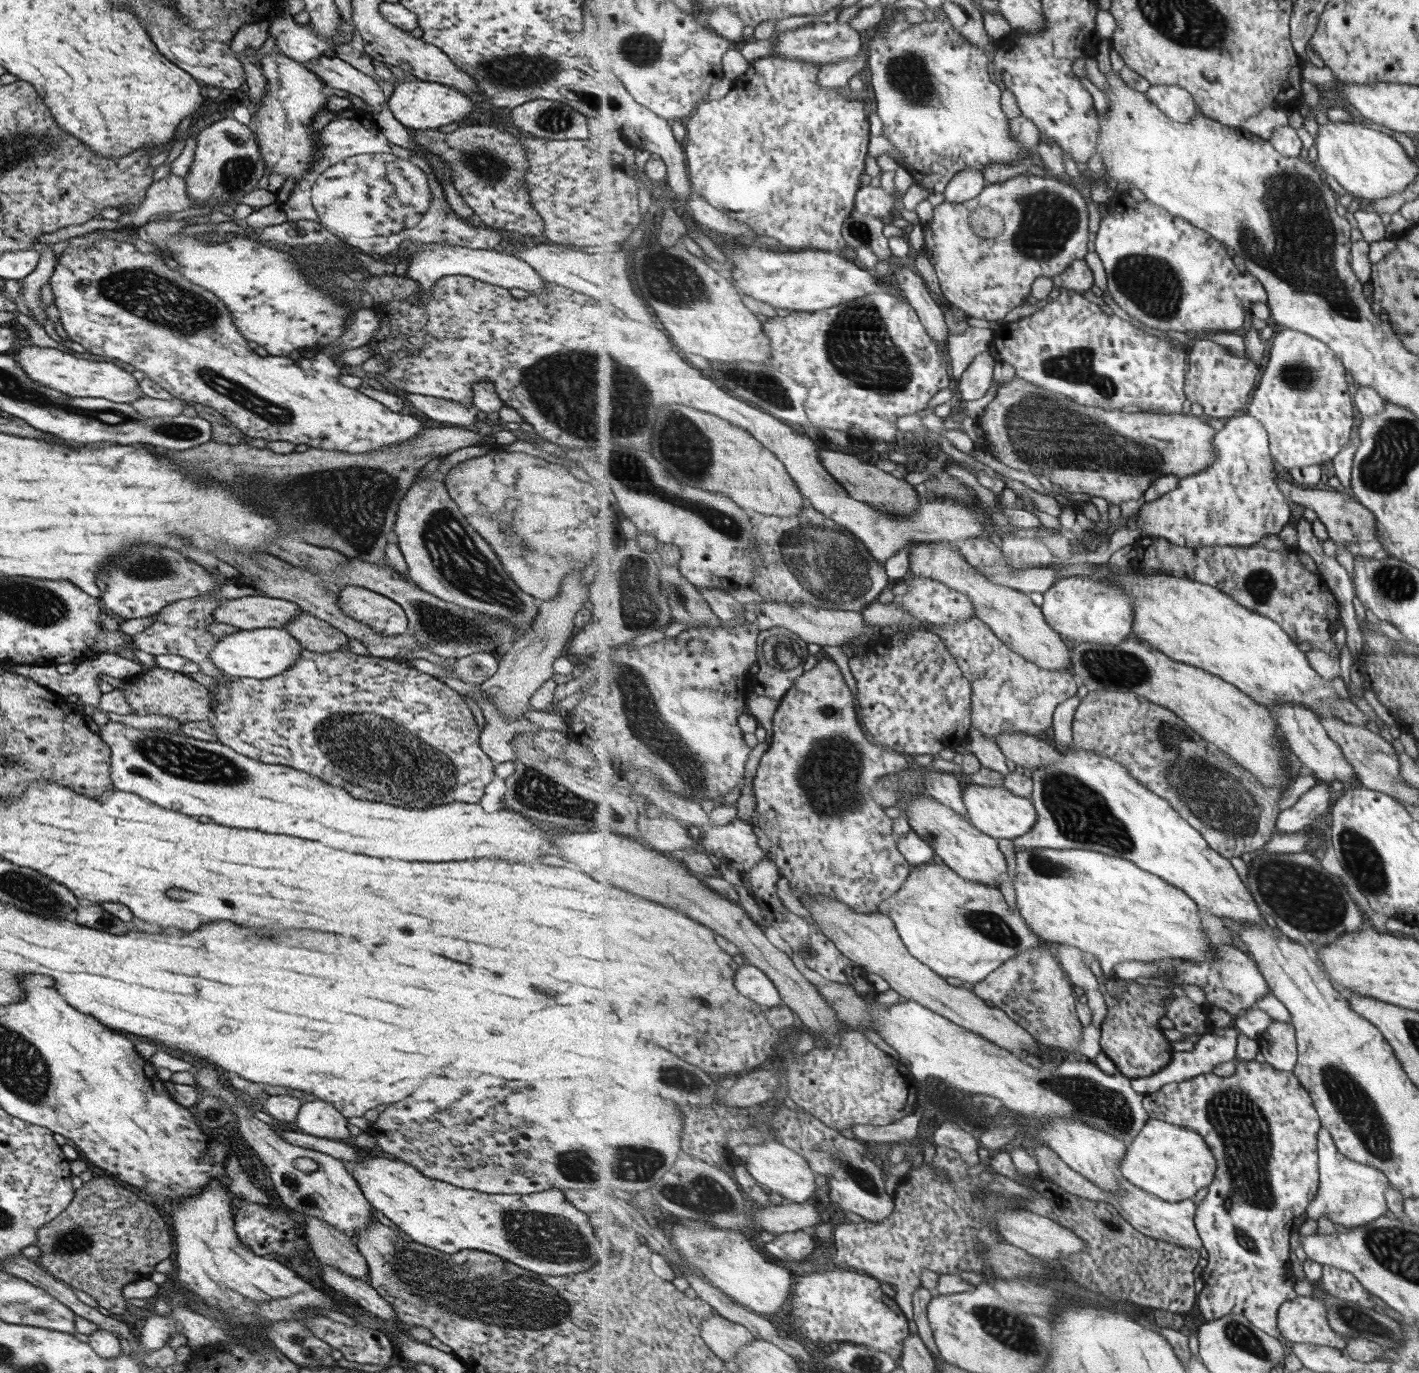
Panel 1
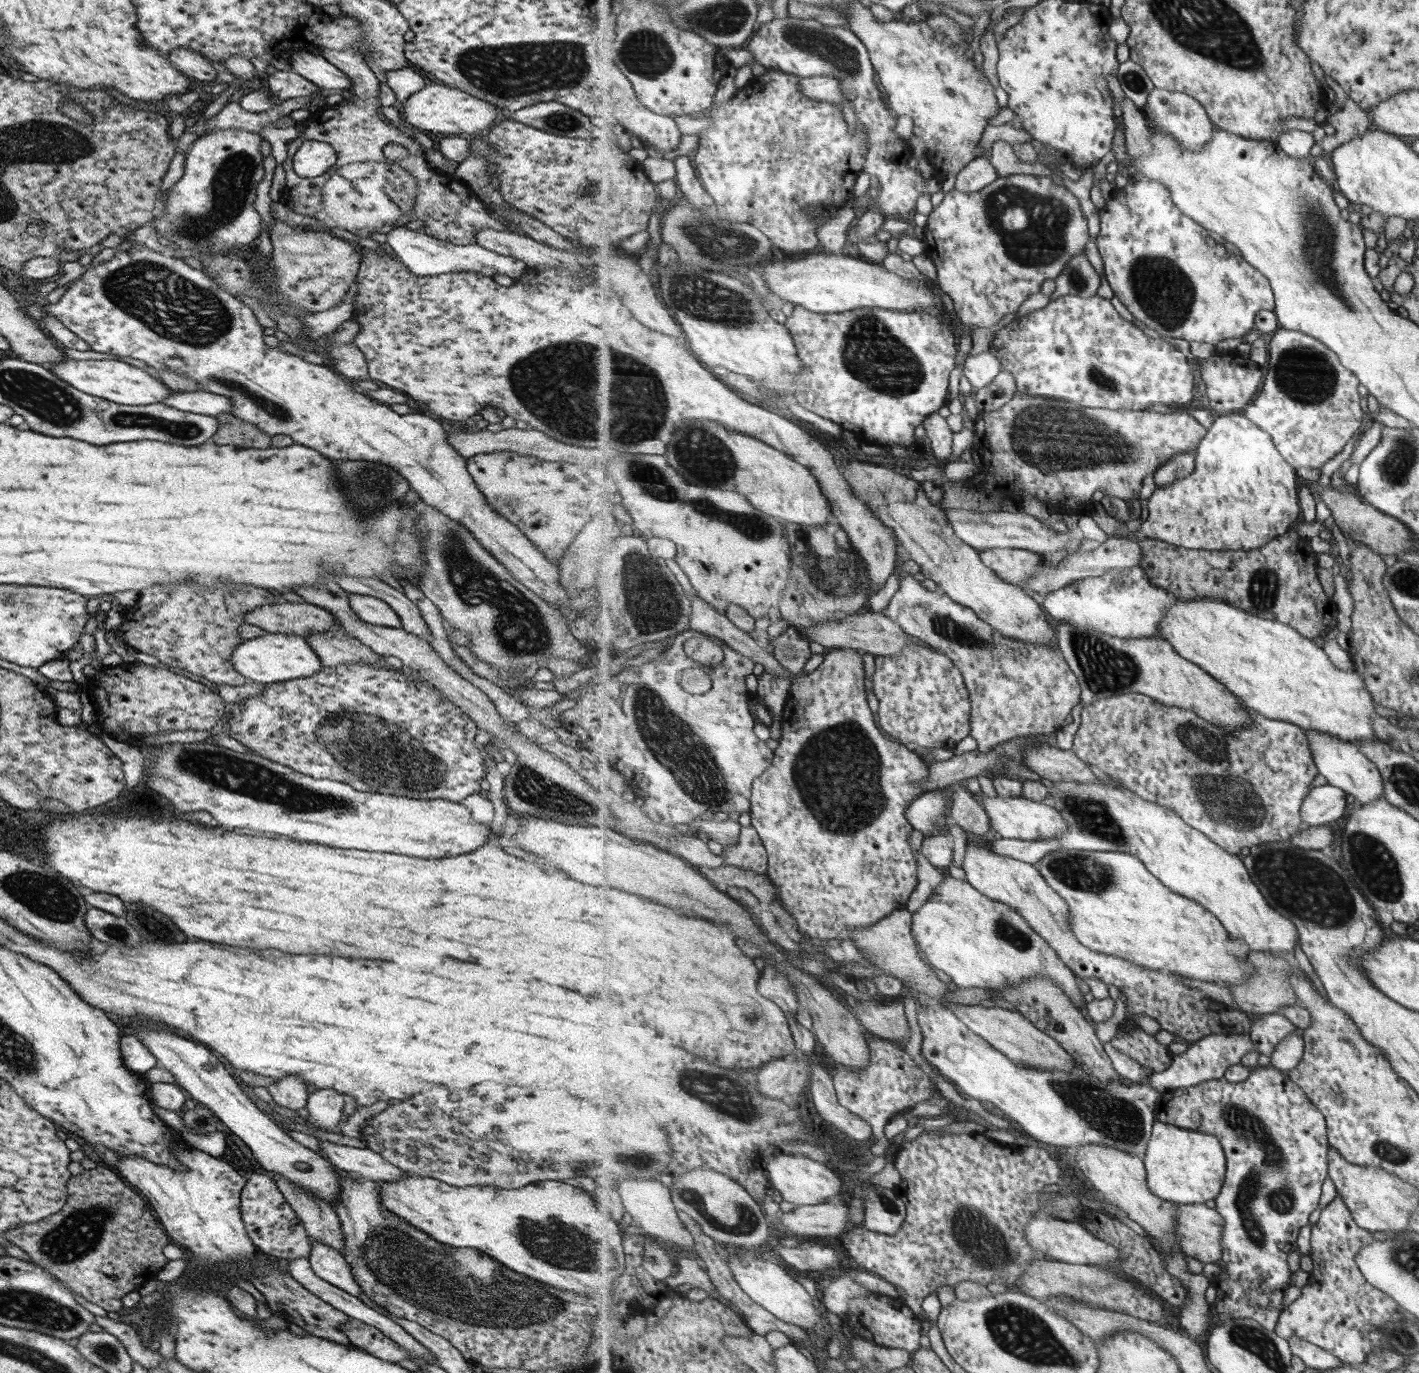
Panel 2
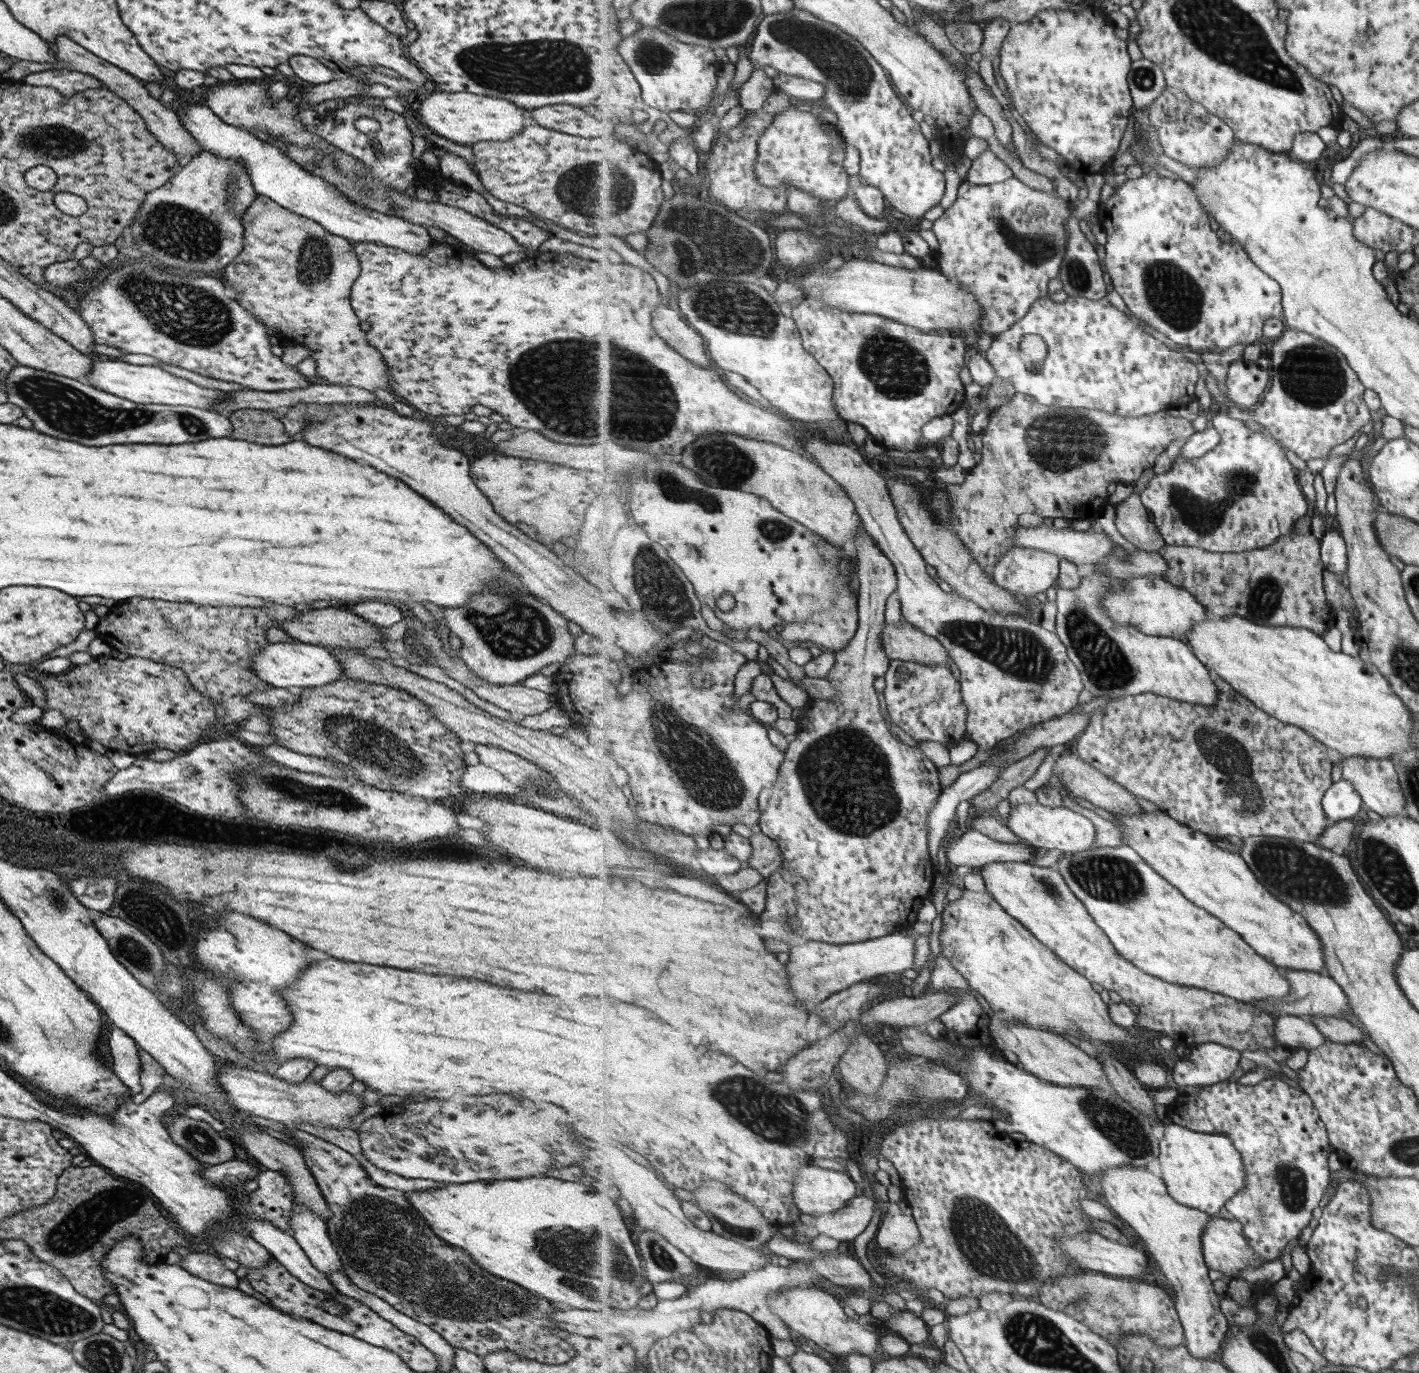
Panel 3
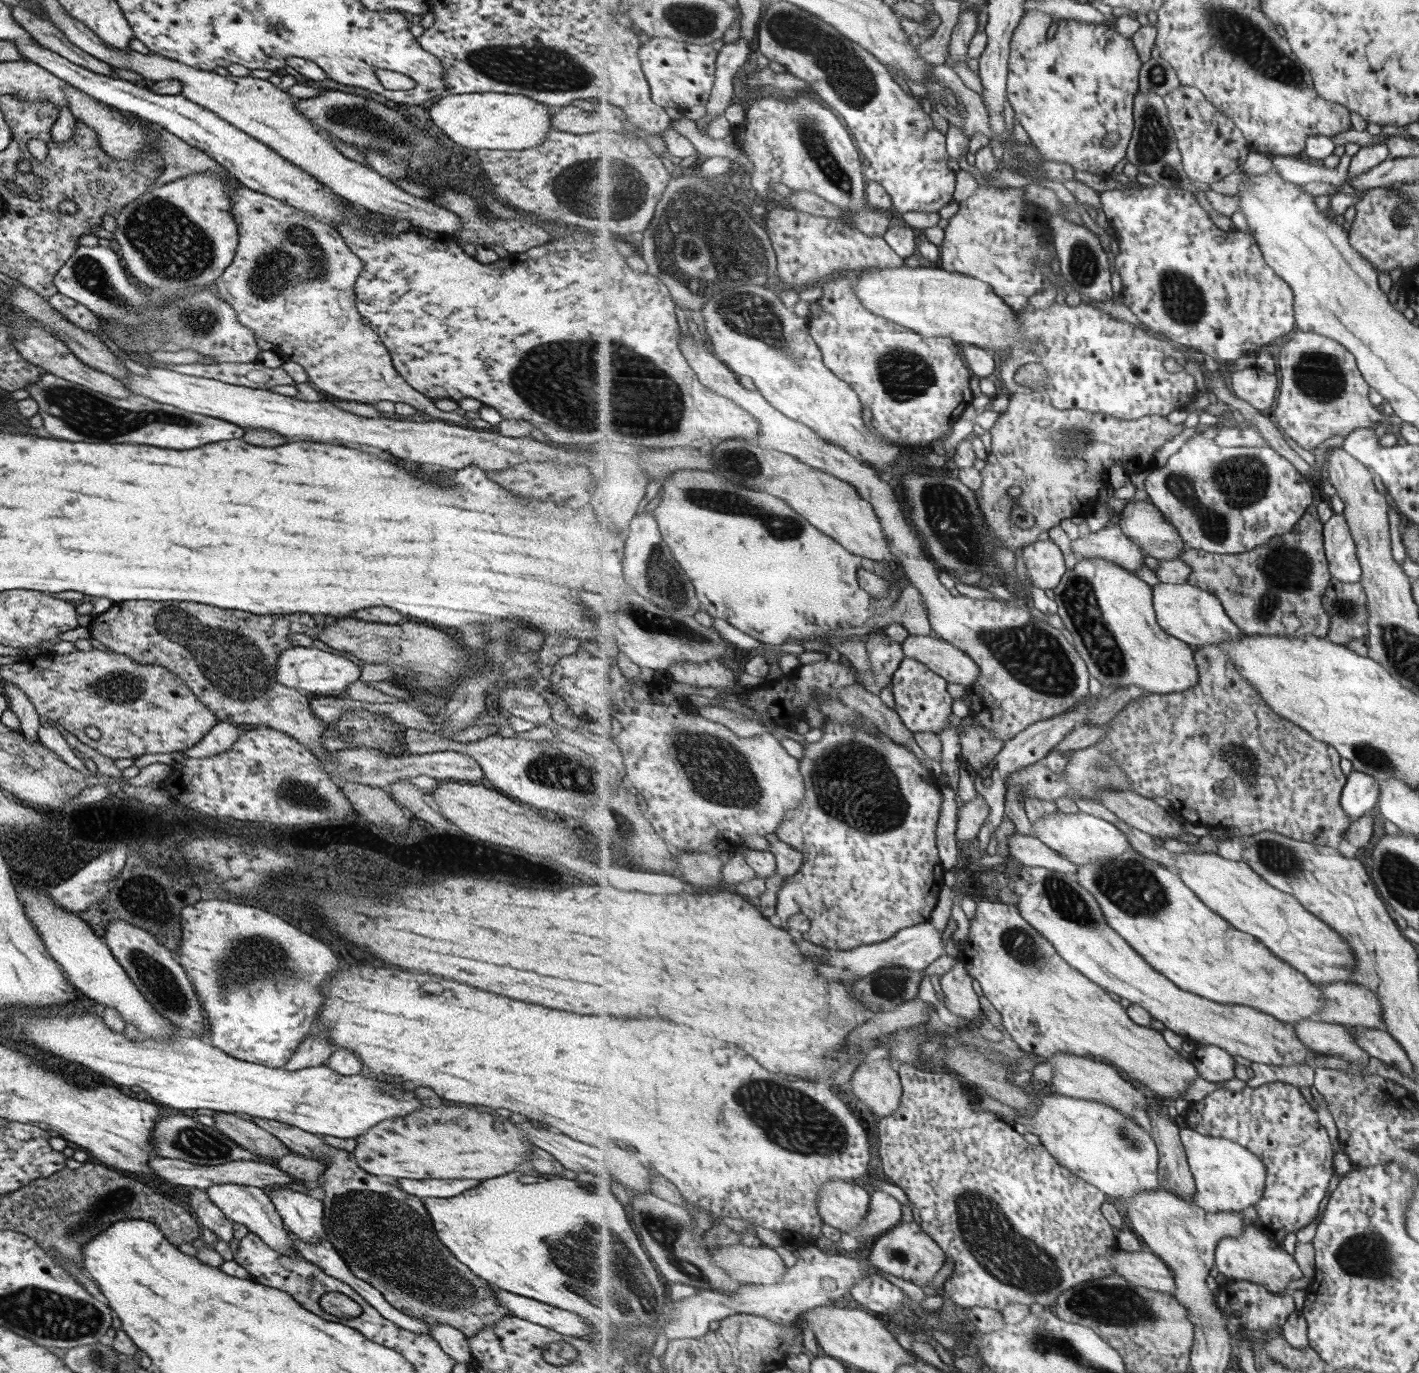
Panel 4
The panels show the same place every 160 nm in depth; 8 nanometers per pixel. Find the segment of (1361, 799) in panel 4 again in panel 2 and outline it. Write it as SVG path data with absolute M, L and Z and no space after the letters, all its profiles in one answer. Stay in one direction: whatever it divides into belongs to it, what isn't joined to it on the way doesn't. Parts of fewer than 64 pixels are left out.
M1329 782L1314 787L1303 801L1300 810L1303 826L1309 828L1323 825L1345 817L1350 808L1347 804L1347 794L1346 790Z

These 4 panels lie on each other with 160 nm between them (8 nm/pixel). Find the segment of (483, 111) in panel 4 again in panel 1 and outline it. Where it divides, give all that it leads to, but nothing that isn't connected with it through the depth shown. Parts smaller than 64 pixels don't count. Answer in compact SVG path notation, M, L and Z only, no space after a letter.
M405 80L395 83L393 87L387 101L388 108L393 118L407 130L445 127L447 124L467 118L473 108L473 101L469 96L454 88L434 82Z

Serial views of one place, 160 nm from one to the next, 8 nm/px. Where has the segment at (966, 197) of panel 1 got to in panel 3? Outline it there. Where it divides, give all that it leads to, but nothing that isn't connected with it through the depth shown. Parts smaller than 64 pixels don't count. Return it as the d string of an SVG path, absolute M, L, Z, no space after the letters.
M990 149L972 162L972 166L968 170L965 180L971 182L971 184L981 186L1003 183L1015 176L1016 174L1013 170L999 160Z

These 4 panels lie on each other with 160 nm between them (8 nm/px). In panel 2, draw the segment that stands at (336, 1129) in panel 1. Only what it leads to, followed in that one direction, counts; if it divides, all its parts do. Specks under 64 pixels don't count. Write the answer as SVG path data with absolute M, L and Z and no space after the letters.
M329 1088L315 1090L312 1094L308 1094L305 1104L308 1118L303 1121L315 1129L334 1132L343 1114L342 1107L343 1096L339 1092Z

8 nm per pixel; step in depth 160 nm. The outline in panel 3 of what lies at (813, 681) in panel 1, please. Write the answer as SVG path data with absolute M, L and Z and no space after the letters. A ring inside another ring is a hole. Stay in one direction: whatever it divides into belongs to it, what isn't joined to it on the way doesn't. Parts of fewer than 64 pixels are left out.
M435 241L426 248L427 254L417 256L417 258L398 248L393 249L385 245L377 246L370 242L354 243L352 251L359 262L360 271L351 285L351 308L360 322L370 324L369 329L365 331L366 341L381 353L388 368L388 383L391 390L397 394L398 399L403 400L409 406L416 407L421 412L431 416L443 416L444 414L459 416L470 412L469 408L481 405L500 414L507 424L516 426L517 431L538 431L541 436L563 444L617 443L623 446L629 458L638 451L644 454L649 452L651 455L681 455L684 448L695 442L699 436L723 432L723 434L737 434L750 439L770 440L772 443L783 445L786 449L800 452L803 456L814 460L814 456L808 454L804 449L802 436L794 430L790 418L774 409L769 412L769 409L763 409L756 402L748 400L734 388L731 388L724 378L719 378L715 372L709 372L707 368L697 366L690 359L681 355L678 350L675 350L675 347L669 346L655 332L655 328L651 326L651 312L655 310L657 304L661 304L661 294L659 294L655 278L637 266L613 264L613 262L593 262L593 260L583 260L583 258L575 258L575 256L565 256L565 254L537 249L533 256L525 257L517 264L490 269L483 266L479 260L461 249L456 243L447 244ZM647 286L649 286L649 308L645 302L645 294L643 294L643 292L647 292ZM865 528L860 529L855 548L857 548L858 564L856 576L858 578L857 592L859 592L859 627L850 646L845 650L836 652L835 669L825 679L837 687L838 694L829 699L815 698L803 707L804 722L799 722L796 731L797 736L789 744L784 763L781 765L778 783L771 788L764 789L759 797L760 811L762 812L759 824L760 830L779 843L785 857L783 868L780 868L767 879L768 884L771 885L769 886L767 910L773 910L773 916L781 922L787 922L789 916L801 918L801 928L797 930L797 934L806 938L807 941L815 940L835 944L851 944L886 937L901 927L911 926L913 922L917 922L917 916L919 916L923 902L930 899L930 894L934 892L938 875L930 853L929 817L944 789L939 783L938 766L921 749L907 746L893 733L891 734L889 724L885 721L885 716L881 714L879 696L877 696L877 690L875 690L875 680L879 677L885 678L889 667L891 667L891 657L883 647L883 625L886 622L887 599L898 590L898 575L892 560L887 558L887 555L879 548L876 540Z

